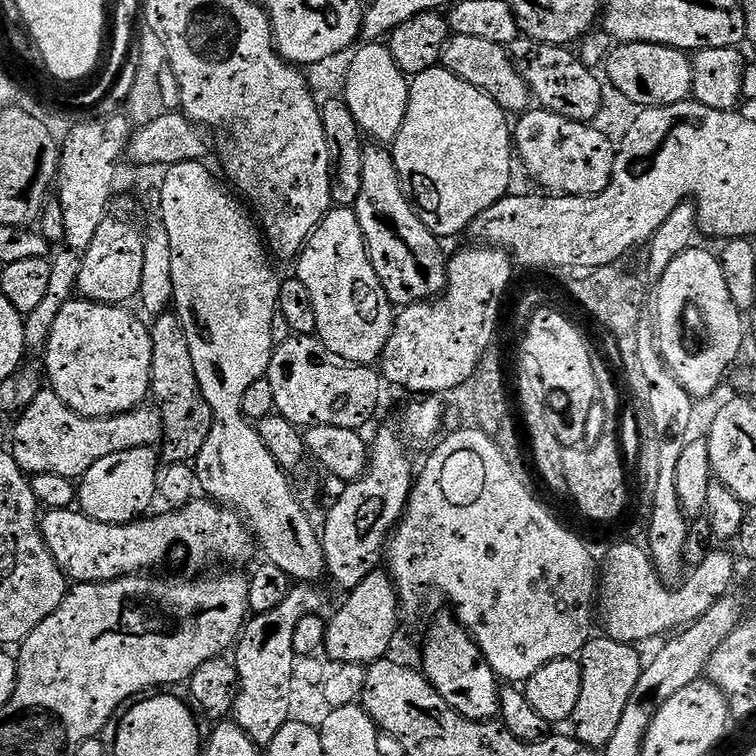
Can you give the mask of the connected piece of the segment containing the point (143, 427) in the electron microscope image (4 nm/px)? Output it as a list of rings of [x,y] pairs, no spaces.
[[[42,390],[34,398],[34,402],[30,402],[30,406],[23,409],[19,413],[18,419],[20,421],[16,424],[16,429],[12,432],[12,445],[10,445],[10,451],[12,457],[18,462],[18,466],[26,474],[37,476],[38,474],[62,474],[62,478],[66,478],[70,481],[75,481],[77,478],[84,476],[86,470],[90,470],[90,466],[94,466],[94,462],[102,462],[102,458],[110,458],[110,454],[118,454],[122,450],[134,450],[135,448],[151,448],[159,445],[162,440],[162,421],[160,419],[159,411],[148,409],[148,406],[141,406],[133,410],[132,412],[123,412],[117,416],[107,416],[106,418],[86,418],[82,414],[78,414],[74,410],[70,410],[70,406],[66,406],[66,402],[62,402],[62,398],[58,398],[58,394],[51,390]]]

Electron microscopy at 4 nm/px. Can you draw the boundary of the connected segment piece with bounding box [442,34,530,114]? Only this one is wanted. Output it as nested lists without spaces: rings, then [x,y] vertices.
[[[455,34],[449,35],[443,46],[443,67],[458,78],[470,82],[478,90],[490,94],[494,102],[509,114],[523,114],[529,111],[530,91],[527,82],[519,73],[509,49],[503,44],[485,42],[482,38],[466,38]]]

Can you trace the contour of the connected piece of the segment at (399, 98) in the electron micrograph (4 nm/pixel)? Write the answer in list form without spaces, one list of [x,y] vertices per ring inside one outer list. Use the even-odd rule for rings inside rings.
[[[364,43],[355,49],[354,62],[350,66],[342,100],[348,103],[345,104],[346,110],[365,137],[373,136],[376,142],[391,142],[402,130],[402,122],[406,118],[410,80],[396,64],[387,43]]]

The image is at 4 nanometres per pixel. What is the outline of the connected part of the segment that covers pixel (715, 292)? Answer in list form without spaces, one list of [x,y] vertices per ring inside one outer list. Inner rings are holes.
[[[691,246],[678,254],[666,272],[662,274],[656,288],[656,312],[654,323],[660,357],[671,370],[673,378],[687,390],[689,396],[699,398],[711,396],[717,387],[725,383],[728,367],[736,360],[744,344],[744,324],[740,321],[742,309],[734,302],[730,286],[726,286],[726,274],[720,265],[720,257],[714,251]]]

